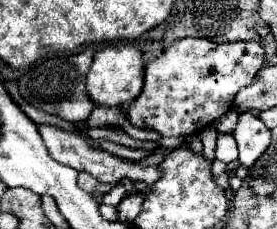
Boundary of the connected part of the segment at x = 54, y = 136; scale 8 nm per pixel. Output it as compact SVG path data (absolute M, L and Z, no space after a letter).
M39 125L39 133L49 149L49 155L61 163L61 165L67 165L67 167L73 167L77 171L89 171L97 181L101 183L117 183L121 179L131 179L131 181L145 181L147 185L153 185L157 179L159 179L159 167L153 165L153 167L139 167L137 163L131 163L131 161L123 161L107 151L101 151L101 149L93 149L83 135L79 133L67 133L59 127L51 127L51 125Z

